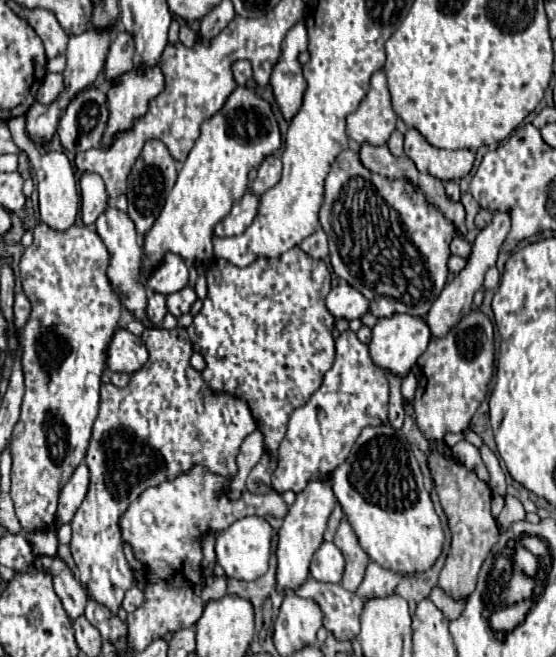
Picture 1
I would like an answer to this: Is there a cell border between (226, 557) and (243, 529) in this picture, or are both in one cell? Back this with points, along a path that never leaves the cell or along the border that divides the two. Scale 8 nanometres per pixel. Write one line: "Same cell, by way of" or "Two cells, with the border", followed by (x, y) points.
Same cell, by way of (227, 558)

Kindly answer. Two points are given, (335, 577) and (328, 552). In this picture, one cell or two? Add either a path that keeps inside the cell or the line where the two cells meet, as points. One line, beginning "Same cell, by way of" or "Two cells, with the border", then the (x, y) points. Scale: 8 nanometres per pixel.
Same cell, by way of (329, 564)

